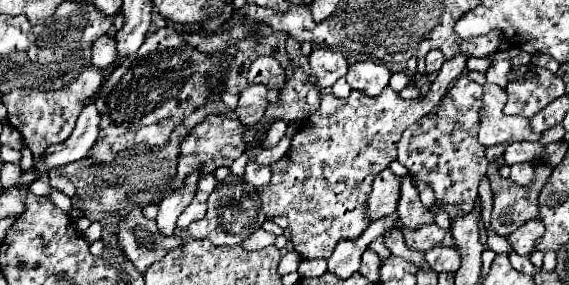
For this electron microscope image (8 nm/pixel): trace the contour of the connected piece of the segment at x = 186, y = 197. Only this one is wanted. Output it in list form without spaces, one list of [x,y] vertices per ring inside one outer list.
[[[194,171],[186,177],[184,185],[170,193],[168,197],[164,197],[158,205],[158,217],[156,217],[156,223],[158,223],[158,229],[162,229],[162,233],[166,235],[172,235],[176,231],[176,221],[178,221],[178,215],[186,209],[186,205],[194,199],[194,193],[198,191],[198,181],[200,181],[200,171]]]

